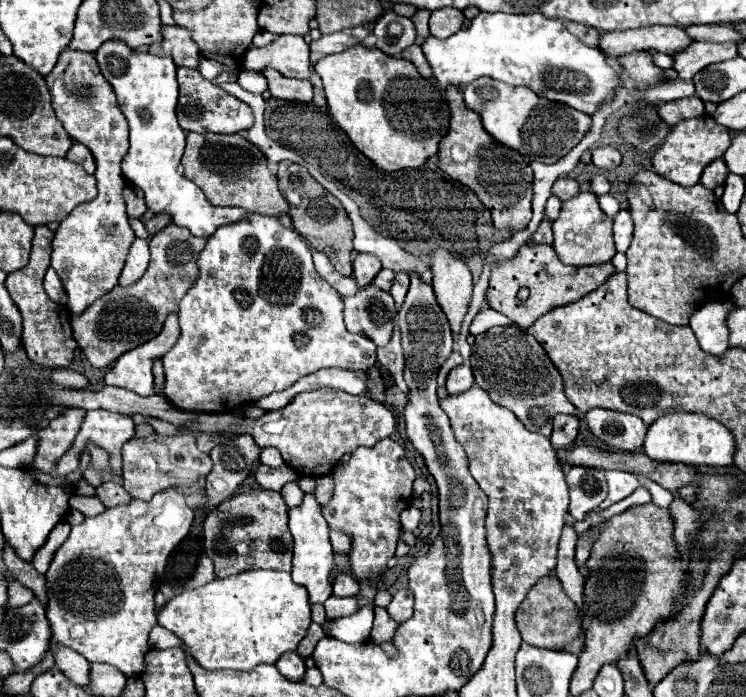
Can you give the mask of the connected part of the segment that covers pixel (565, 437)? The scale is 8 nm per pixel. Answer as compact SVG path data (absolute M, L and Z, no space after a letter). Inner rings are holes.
M558 414L554 416L554 428L552 428L552 448L570 448L578 434L578 416L570 414Z

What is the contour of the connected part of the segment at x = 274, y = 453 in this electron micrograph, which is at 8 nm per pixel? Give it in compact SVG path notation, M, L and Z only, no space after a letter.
M264 448L262 456L260 456L260 462L266 464L266 466L272 466L272 468L284 464L284 460L282 460L282 456L280 456L280 452L276 448Z

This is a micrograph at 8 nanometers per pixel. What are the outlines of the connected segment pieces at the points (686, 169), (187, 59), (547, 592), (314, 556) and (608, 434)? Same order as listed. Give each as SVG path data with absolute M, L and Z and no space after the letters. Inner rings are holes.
M698 116L680 120L672 130L668 132L664 144L656 148L652 156L652 168L654 172L662 174L664 178L680 184L680 186L694 186L700 180L702 170L716 158L722 158L726 148L730 146L730 130L714 122L710 116Z
M174 24L174 26L162 26L162 42L156 42L148 48L150 54L158 56L170 56L178 68L198 68L200 52L194 44L190 30Z
M544 576L532 588L532 592L526 596L524 604L516 612L516 626L526 644L536 648L548 648L548 650L562 650L562 646L574 640L582 630L580 612L576 604L564 594L562 584L554 576Z
M306 492L302 504L290 508L288 516L290 516L290 532L293 538L292 580L308 590L312 604L324 604L326 598L332 594L332 570L336 566L334 552L328 540L328 532L330 532L328 522L324 520L322 508L312 492Z
M594 408L586 412L586 422L592 434L620 452L636 452L642 448L648 426L634 414Z

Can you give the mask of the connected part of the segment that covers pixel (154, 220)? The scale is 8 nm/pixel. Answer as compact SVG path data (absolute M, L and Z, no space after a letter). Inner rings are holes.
M164 214L164 216L152 216L152 218L144 220L144 226L146 226L146 230L150 232L150 236L154 236L154 234L160 232L168 222L170 222L170 218Z

